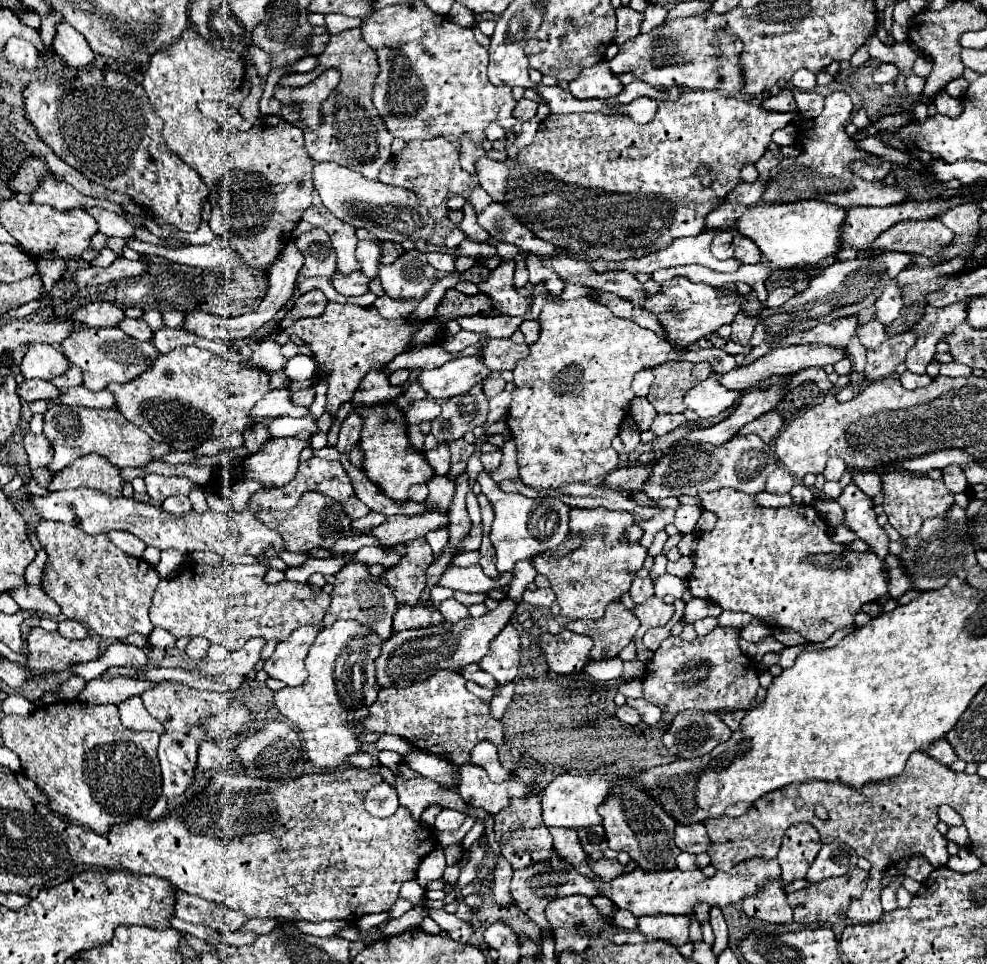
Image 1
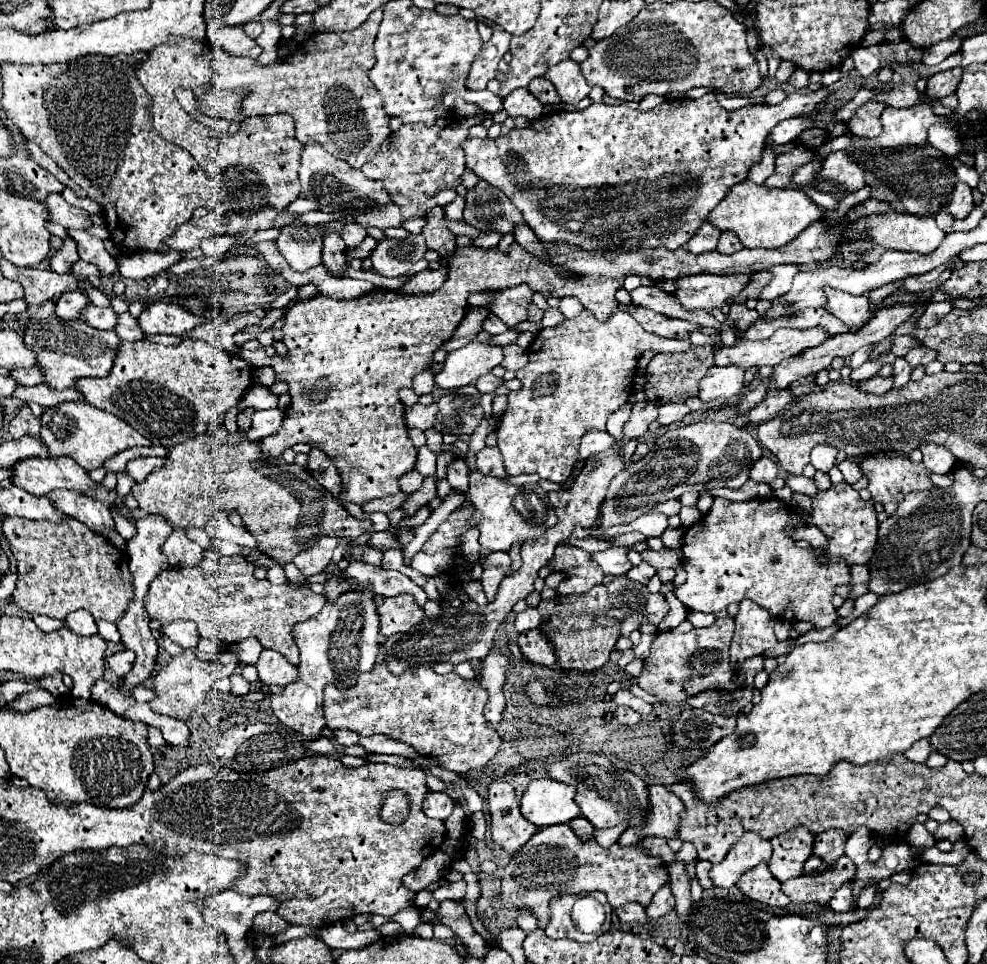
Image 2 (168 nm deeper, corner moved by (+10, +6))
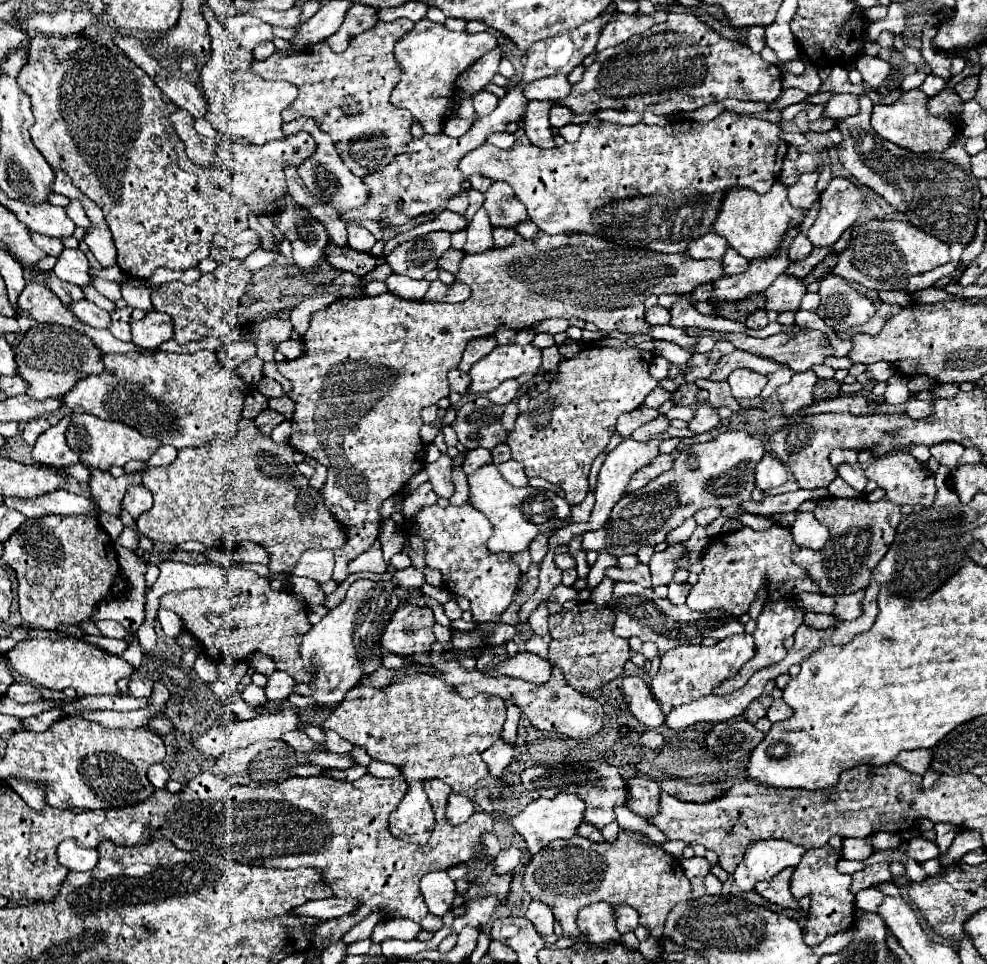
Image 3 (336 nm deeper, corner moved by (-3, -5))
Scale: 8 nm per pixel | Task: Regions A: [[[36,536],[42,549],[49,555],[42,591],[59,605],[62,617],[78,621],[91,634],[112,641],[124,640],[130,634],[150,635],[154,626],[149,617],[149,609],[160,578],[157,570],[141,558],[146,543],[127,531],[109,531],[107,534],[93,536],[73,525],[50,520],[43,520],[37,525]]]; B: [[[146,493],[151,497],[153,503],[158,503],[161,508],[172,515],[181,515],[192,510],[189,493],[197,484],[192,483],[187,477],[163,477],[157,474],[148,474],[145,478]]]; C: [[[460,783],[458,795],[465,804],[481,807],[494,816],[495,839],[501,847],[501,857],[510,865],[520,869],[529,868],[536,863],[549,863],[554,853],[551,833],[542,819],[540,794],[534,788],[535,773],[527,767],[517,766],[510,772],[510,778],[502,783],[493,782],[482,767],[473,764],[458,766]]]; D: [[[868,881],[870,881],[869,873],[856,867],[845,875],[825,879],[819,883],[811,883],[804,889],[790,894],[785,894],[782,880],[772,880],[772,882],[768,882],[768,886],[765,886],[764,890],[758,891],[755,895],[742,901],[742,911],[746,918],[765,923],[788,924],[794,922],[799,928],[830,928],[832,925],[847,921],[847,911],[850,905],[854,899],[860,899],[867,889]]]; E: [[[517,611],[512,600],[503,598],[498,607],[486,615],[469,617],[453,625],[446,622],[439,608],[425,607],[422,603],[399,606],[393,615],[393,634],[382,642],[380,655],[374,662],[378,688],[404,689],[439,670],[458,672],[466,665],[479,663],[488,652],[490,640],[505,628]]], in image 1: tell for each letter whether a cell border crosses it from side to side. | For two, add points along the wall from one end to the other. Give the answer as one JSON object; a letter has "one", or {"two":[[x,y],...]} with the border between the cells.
{"A":{"two":[[106,534],[117,547],[127,554],[140,558]]},"B":{"two":[[187,496],[180,493],[170,494],[159,504]]},"C":{"two":[[534,788],[528,797],[513,798],[495,815]]},"D":{"two":[[787,894],[786,901],[792,912],[792,921]]},"E":{"two":[[445,622],[439,625],[396,630],[393,632]]}}

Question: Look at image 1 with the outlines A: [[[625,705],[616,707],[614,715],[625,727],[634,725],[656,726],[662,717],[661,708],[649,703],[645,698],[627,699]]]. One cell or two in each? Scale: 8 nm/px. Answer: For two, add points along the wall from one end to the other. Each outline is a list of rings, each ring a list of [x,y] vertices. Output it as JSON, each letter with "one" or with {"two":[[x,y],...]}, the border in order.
{"A":{"two":[[625,704],[628,704],[637,712],[641,724]]}}

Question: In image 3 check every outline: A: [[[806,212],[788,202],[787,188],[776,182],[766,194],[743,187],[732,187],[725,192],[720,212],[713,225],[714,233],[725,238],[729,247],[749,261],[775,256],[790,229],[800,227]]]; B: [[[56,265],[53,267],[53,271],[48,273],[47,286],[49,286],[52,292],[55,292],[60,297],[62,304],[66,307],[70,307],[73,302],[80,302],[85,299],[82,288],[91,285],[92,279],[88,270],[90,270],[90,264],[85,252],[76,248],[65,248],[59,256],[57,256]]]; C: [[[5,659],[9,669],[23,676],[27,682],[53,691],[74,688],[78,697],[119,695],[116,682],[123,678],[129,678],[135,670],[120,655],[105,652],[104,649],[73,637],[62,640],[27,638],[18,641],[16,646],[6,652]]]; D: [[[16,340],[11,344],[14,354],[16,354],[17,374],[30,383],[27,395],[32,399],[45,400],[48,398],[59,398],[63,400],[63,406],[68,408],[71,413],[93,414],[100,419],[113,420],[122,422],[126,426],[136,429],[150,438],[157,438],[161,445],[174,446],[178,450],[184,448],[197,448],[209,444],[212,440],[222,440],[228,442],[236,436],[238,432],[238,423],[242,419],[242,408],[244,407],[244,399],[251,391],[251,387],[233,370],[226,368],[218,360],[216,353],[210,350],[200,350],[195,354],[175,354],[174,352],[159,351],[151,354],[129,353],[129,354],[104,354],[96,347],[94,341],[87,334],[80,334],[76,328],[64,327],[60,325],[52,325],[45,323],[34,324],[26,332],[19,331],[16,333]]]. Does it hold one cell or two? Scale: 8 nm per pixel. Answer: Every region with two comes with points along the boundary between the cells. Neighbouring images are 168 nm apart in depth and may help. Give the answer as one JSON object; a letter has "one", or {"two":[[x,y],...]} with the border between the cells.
{"A":"one","B":{"two":[[51,272],[59,279],[78,285],[81,288]]},"C":"one","D":{"two":[[104,354],[101,361],[103,370],[86,375],[62,398]]}}

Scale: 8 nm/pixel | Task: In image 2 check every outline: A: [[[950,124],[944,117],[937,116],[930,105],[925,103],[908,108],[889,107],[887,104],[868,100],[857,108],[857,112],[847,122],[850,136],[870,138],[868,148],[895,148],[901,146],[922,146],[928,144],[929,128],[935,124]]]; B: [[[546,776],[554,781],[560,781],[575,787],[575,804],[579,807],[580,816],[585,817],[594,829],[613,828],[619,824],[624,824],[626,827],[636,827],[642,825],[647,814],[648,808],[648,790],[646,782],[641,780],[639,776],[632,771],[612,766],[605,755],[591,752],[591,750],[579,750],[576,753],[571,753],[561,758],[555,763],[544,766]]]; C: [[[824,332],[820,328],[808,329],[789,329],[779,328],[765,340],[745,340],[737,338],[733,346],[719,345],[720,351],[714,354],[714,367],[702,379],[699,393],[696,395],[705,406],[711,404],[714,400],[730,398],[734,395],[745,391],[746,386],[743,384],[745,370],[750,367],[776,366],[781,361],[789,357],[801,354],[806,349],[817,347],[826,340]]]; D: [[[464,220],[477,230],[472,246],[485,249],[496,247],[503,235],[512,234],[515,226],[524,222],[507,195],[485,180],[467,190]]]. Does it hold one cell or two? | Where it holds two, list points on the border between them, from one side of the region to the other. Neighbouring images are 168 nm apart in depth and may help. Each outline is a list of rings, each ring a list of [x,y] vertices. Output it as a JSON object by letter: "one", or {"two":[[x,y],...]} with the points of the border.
{"A":{"two":[[888,106],[879,117],[882,130],[877,136],[870,138]]},"B":"one","C":{"two":[[714,364],[719,366],[735,364],[744,370]]},"D":{"two":[[477,233],[494,230],[502,235]]}}

